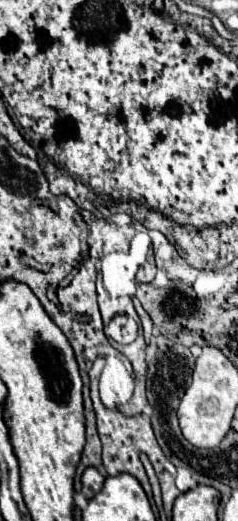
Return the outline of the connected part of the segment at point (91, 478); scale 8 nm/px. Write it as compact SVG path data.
M86 467L82 473L82 493L86 499L92 499L96 491L100 491L100 483L104 483L104 477L98 473L96 467Z

